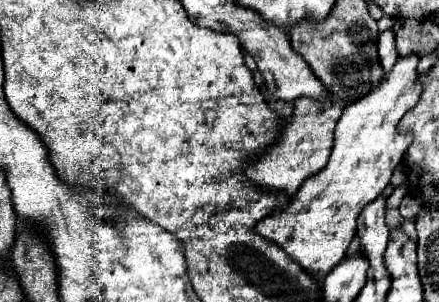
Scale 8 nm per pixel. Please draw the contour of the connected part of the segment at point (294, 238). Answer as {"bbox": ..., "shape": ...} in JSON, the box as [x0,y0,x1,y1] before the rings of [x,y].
{"bbox":[256,53,422,281],"shape":[[[416,53],[404,59],[400,57],[394,69],[382,77],[378,89],[372,89],[362,101],[354,101],[344,109],[334,131],[334,149],[328,165],[298,189],[284,211],[274,211],[256,227],[258,235],[280,245],[318,281],[344,259],[356,235],[358,213],[386,189],[392,171],[402,161],[410,141],[414,141],[412,133],[398,131],[398,121],[414,109],[422,95],[416,69],[418,61],[420,57]]]}

